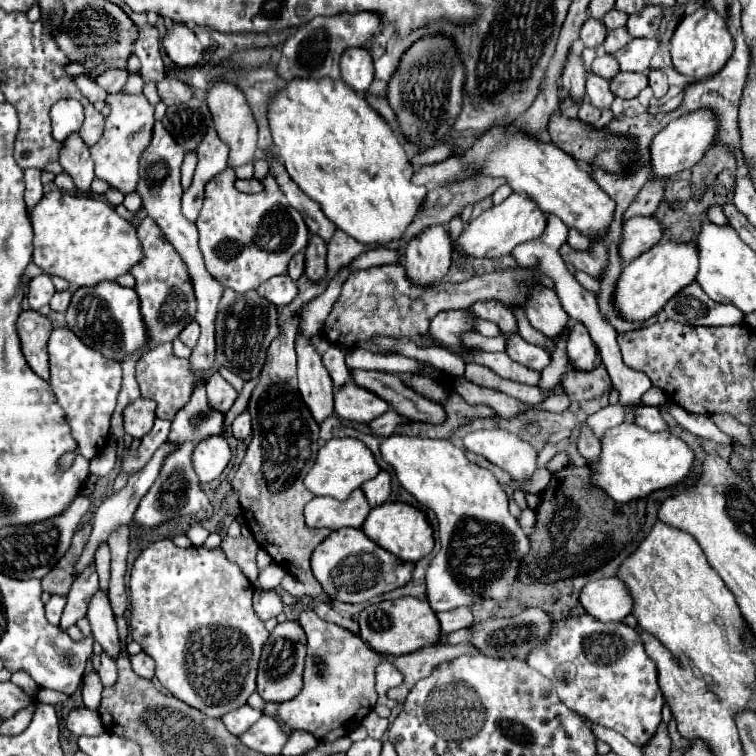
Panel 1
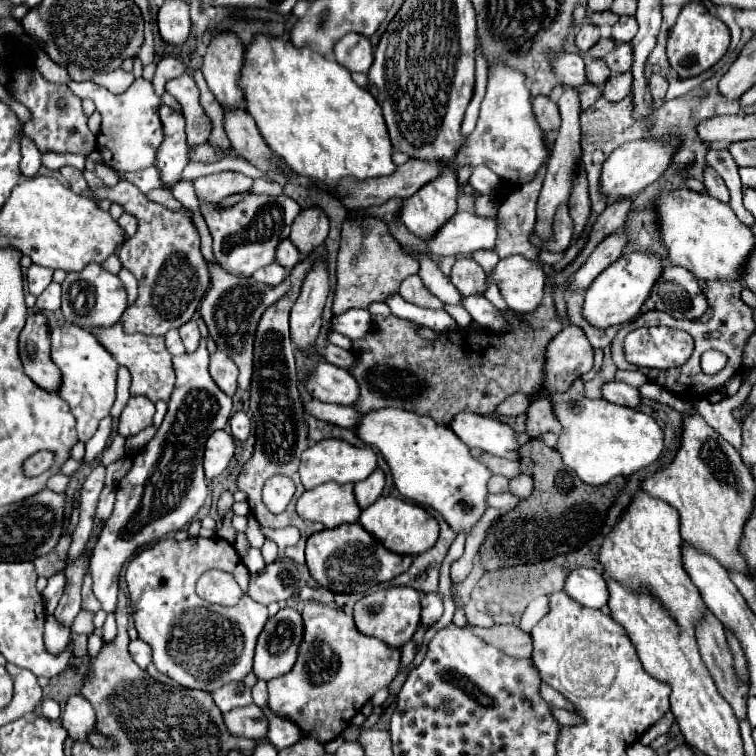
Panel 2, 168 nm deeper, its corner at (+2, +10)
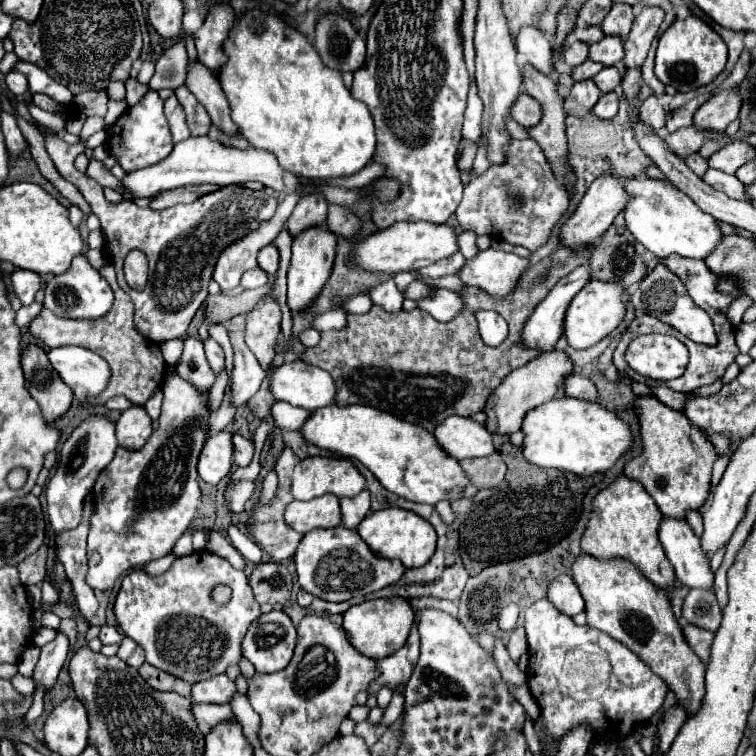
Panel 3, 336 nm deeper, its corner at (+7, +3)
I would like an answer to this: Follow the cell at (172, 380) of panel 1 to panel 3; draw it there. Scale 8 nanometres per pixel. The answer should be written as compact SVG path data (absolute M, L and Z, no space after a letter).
M110 262L104 264L100 268L100 274L112 286L112 292L114 292L114 304L112 304L112 312L108 312L108 316L102 316L100 320L66 320L66 318L60 318L56 314L52 314L48 308L42 308L42 312L32 320L28 332L42 346L48 346L48 348L68 346L68 344L82 346L82 348L88 348L88 350L96 352L98 356L102 356L110 364L108 386L100 396L90 400L92 404L102 406L102 404L106 404L108 398L122 394L128 400L132 400L134 404L144 406L146 400L154 394L154 390L162 386L166 362L162 358L160 346L152 344L152 340L148 340L148 338L140 336L140 332L136 332L134 322L132 322L134 306L130 302L130 296L118 286L114 266Z

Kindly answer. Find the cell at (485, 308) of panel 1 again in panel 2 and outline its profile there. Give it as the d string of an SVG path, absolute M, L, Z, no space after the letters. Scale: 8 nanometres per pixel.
M461 259L453 265L451 281L463 297L483 295L487 291L487 275L473 259Z

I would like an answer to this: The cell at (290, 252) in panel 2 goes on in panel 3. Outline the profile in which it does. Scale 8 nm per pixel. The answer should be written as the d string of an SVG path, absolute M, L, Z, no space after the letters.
M268 244L260 250L260 256L258 256L258 266L268 272L268 276L274 276L276 270L278 270L278 250L274 244Z

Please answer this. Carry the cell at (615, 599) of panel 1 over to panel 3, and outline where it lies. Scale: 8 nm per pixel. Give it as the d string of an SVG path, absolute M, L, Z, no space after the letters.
M562 574L548 584L548 600L562 614L576 616L584 612L584 598L580 596L580 590L570 574Z

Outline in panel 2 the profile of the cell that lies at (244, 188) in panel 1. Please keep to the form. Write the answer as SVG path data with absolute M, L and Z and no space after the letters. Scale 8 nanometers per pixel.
M223 171L223 173L215 173L209 177L199 177L193 181L195 191L199 201L207 199L207 201L223 201L231 195L237 193L245 193L251 189L253 179L243 175L243 173L233 173L233 171Z

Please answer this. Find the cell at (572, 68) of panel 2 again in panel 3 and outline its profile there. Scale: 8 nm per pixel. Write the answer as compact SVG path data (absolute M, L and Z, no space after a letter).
M520 28L516 36L516 50L524 54L526 62L530 62L536 70L552 76L552 44L538 28Z

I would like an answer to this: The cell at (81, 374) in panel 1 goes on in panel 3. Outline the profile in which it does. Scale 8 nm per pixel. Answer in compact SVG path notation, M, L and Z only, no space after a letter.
M80 346L52 348L48 350L48 360L82 404L88 404L88 396L100 394L108 384L110 368L106 360L90 350Z

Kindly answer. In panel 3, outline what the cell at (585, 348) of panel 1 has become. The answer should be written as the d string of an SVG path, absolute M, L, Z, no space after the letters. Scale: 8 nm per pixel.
M552 350L548 354L540 354L538 358L530 360L522 368L516 368L514 372L510 372L502 380L502 384L496 390L492 390L492 396L488 396L488 406L484 406L484 414L488 416L484 426L488 428L488 432L492 432L492 434L518 432L528 410L532 410L532 408L536 408L536 406L552 400L552 398L564 396L562 380L572 370L574 370L574 366L572 366L570 358L564 352Z

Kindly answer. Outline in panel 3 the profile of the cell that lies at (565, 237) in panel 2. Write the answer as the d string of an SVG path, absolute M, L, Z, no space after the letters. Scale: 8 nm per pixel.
M512 138L506 150L504 164L490 164L490 168L482 176L474 176L474 172L470 170L470 182L464 186L464 198L456 208L456 218L464 230L472 230L476 232L476 236L486 234L492 238L502 238L510 244L524 246L530 252L534 252L548 240L552 226L566 214L566 208L568 208L568 192L562 188L560 180L552 174L552 168L544 152L536 144L536 140Z

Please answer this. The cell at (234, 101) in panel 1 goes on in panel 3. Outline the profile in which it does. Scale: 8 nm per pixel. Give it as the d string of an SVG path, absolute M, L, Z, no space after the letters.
M220 2L210 6L204 24L194 34L196 48L198 48L198 60L208 66L214 74L218 74L220 66L226 62L226 56L220 48L220 44L228 38L228 32L236 20L236 14L232 6Z

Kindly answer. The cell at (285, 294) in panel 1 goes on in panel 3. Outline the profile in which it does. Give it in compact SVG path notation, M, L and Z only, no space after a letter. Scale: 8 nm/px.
M252 268L248 272L244 272L242 276L242 288L260 288L268 282L268 274L262 272L260 268Z

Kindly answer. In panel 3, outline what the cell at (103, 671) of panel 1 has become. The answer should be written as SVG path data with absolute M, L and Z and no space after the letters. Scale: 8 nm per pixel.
M102 626L98 638L100 638L102 644L120 644L124 636L122 636L122 634L118 632L118 628L114 628L114 626Z

